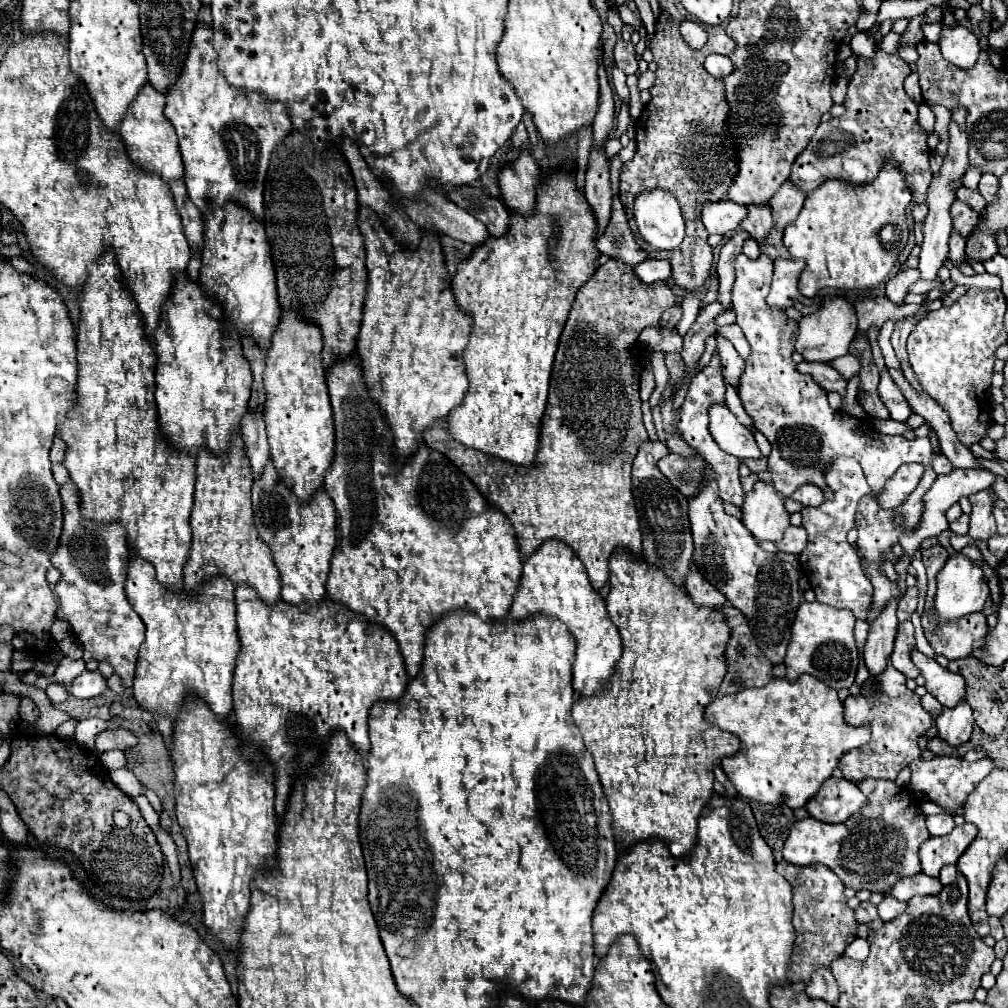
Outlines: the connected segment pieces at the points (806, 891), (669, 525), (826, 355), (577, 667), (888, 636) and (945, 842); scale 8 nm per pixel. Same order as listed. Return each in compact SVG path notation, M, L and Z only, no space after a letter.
M782 860L776 866L776 872L782 874L792 884L796 942L794 942L794 952L790 956L788 980L808 984L814 970L830 968L832 960L844 954L846 946L856 938L858 922L854 920L854 910L850 910L846 904L848 900L844 896L842 880L824 864L796 866Z
M646 440L634 458L632 468L632 484L634 484L634 500L640 518L642 530L642 554L646 562L664 570L676 584L684 584L688 574L688 562L694 552L690 520L688 520L688 500L668 482L668 478L658 470L656 462L668 456L670 450L662 442Z
M824 296L822 306L810 314L804 316L798 322L798 338L796 338L796 352L800 352L808 362L830 362L834 358L840 358L848 354L850 342L856 336L858 330L858 318L854 306L842 298L842 296Z
M554 538L542 542L540 548L536 548L536 552L524 560L520 584L510 606L510 616L514 620L524 620L532 614L556 616L570 628L576 638L576 660L572 666L574 692L582 696L592 696L598 692L606 678L614 672L614 666L622 654L622 638L606 612L606 600L590 586L584 564L562 540Z
M890 600L880 612L880 616L870 624L868 640L864 644L864 660L872 676L878 676L888 666L888 658L892 654L894 638L898 630L896 604L898 600Z
M962 824L962 826L956 826L946 836L928 838L920 846L920 862L922 862L924 874L938 878L940 868L946 864L956 864L974 838L976 838L974 824Z

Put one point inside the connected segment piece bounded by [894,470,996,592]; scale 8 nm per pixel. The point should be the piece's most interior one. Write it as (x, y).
(948, 489)

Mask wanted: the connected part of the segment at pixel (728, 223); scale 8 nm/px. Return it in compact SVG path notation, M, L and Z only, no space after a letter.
M730 200L704 204L704 210L702 210L702 222L706 230L710 234L722 234L722 236L726 236L728 232L734 232L746 216L748 216L748 208L734 204Z

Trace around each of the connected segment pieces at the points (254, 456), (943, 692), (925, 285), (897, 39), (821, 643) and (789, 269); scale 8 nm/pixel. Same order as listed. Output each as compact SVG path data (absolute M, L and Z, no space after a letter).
M248 408L248 412L242 416L242 438L246 442L246 454L250 458L254 480L256 480L262 474L262 468L270 458L262 410L254 412Z
M918 650L912 652L912 660L920 668L920 674L926 678L926 690L944 708L954 708L966 698L966 684L960 674L942 668L934 658L926 658Z
M919 279L917 282L910 286L908 293L924 294L936 287L939 287L942 284L943 282L940 282L938 279L933 281Z
M888 32L888 34L884 36L880 48L882 48L884 52L888 52L888 54L894 54L894 52L898 52L900 42L902 42L902 36L900 36L898 32Z
M802 602L792 624L792 640L784 658L786 680L796 682L800 674L812 674L828 686L842 690L854 684L858 666L858 648L854 642L854 614L850 610L836 610L822 602Z
M792 258L774 260L774 278L772 278L772 286L766 302L784 310L800 302L798 276L802 268L804 268L804 260L792 260Z

